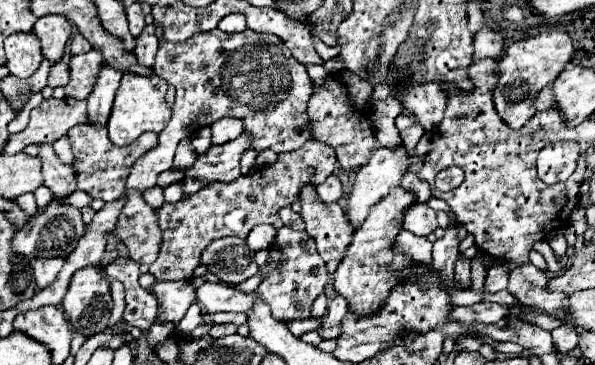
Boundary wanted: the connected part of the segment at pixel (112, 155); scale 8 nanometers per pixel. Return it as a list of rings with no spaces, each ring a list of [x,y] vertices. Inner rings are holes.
[[[75,125],[67,131],[67,135],[73,145],[75,173],[77,173],[79,189],[91,193],[93,197],[103,199],[104,202],[115,201],[125,193],[125,181],[127,181],[131,163],[135,163],[139,157],[143,157],[149,149],[157,145],[155,133],[143,133],[132,144],[118,147],[109,141],[105,127],[91,127],[91,125]]]

